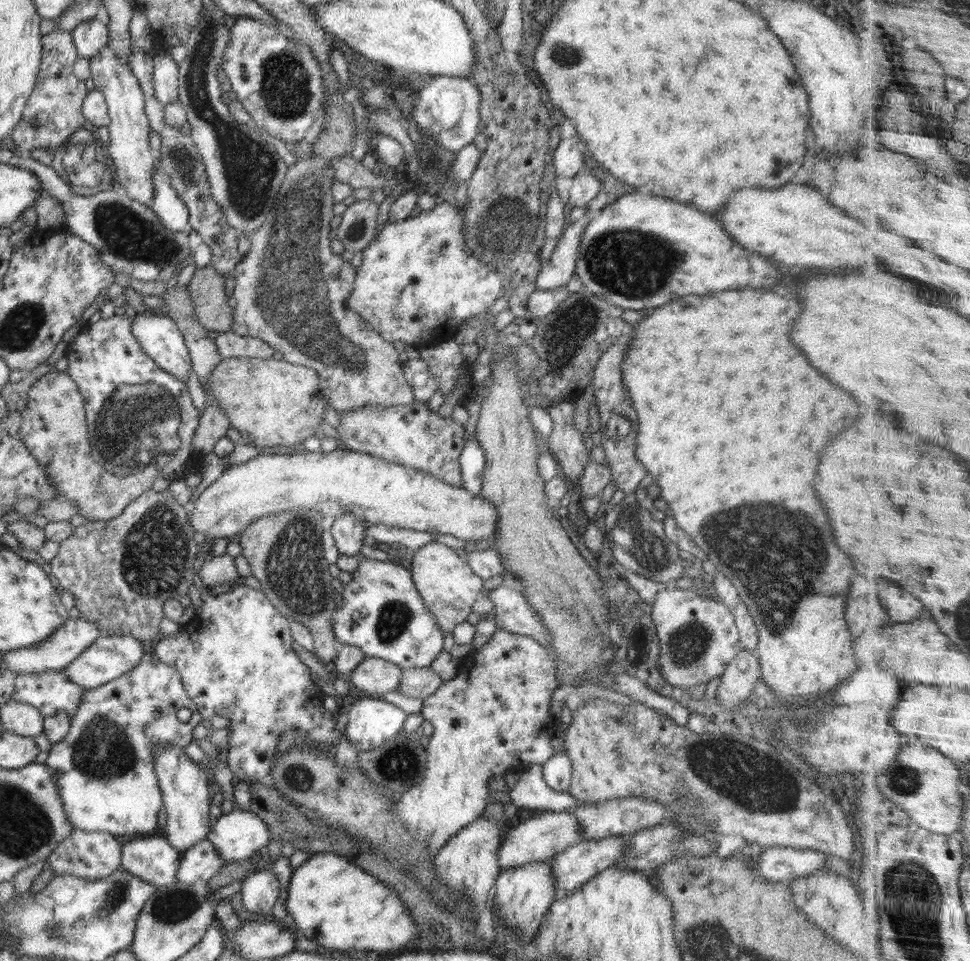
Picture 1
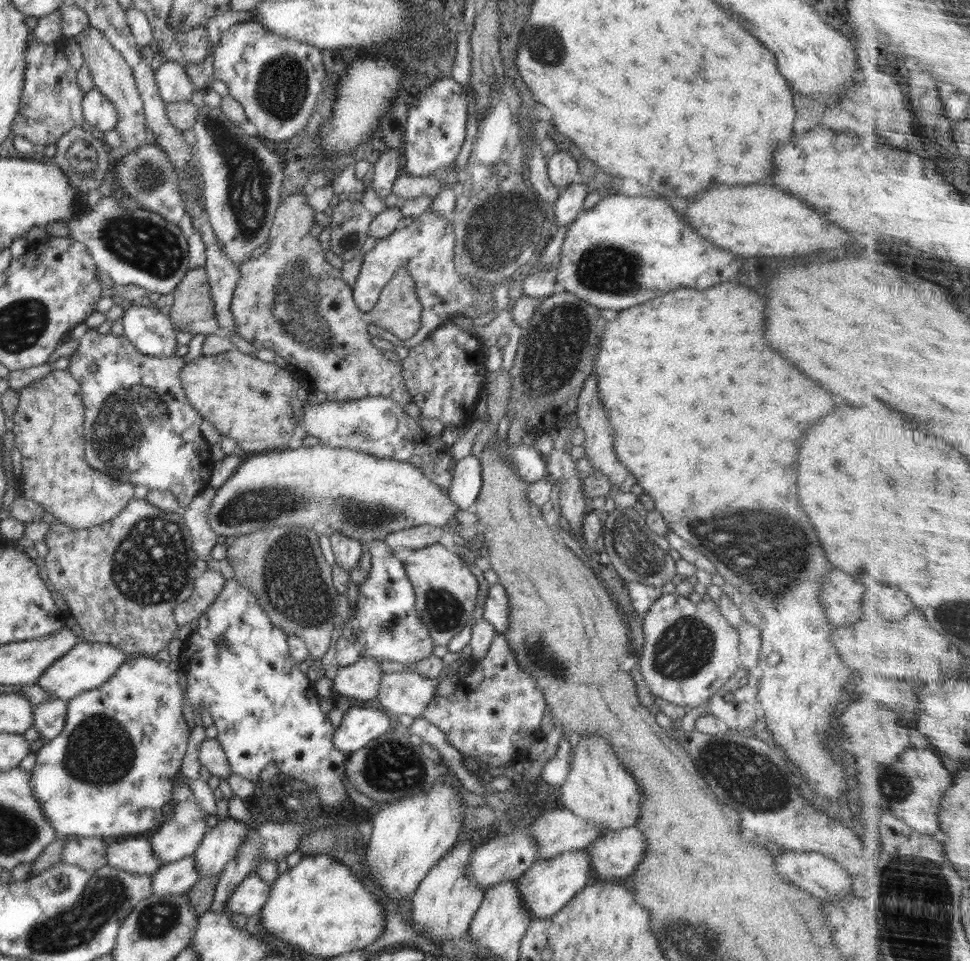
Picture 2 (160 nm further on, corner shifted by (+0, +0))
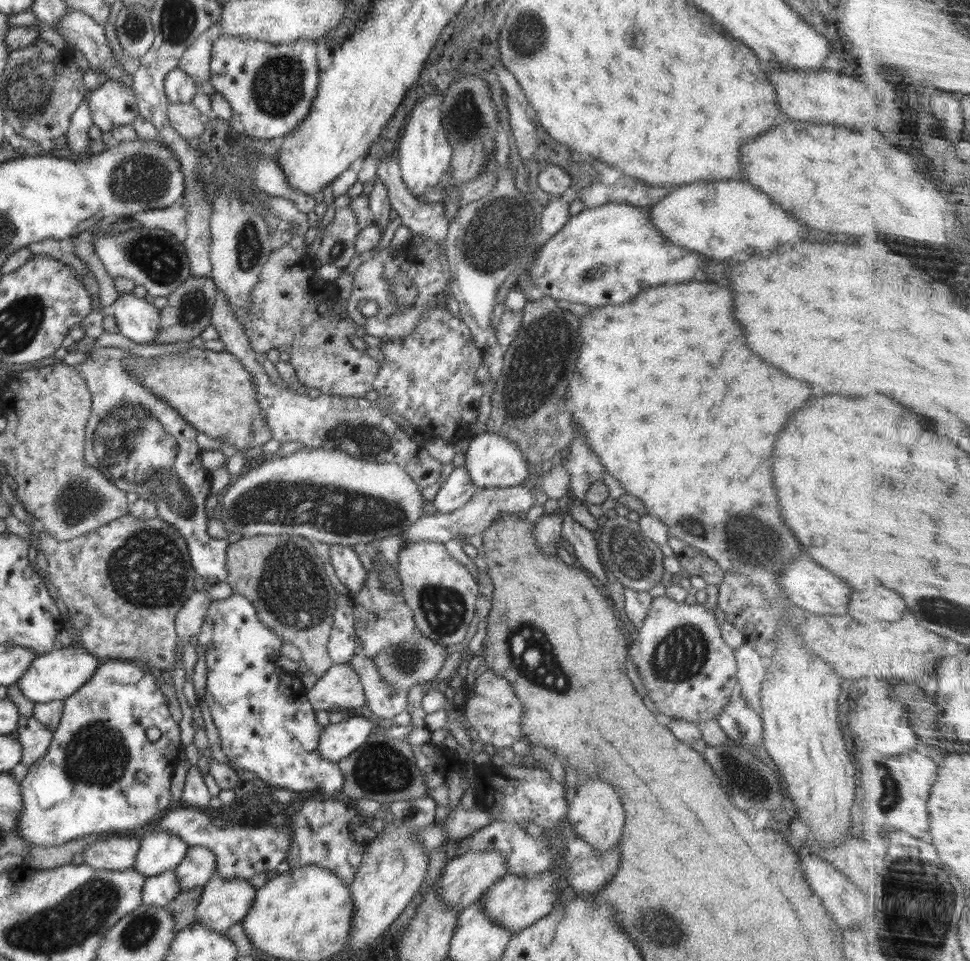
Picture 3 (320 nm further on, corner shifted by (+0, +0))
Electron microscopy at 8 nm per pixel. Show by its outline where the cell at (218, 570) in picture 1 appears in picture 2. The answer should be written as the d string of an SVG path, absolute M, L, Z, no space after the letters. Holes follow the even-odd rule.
M209 567L200 573L194 579L194 586L188 600L179 602L174 607L173 615L176 624L179 627L184 626L205 613L212 601L220 594L226 581L221 573Z

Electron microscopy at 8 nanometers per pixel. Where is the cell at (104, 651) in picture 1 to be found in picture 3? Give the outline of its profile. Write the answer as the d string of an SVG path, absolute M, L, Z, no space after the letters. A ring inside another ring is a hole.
M79 643L63 649L53 648L50 652L37 657L32 662L28 672L24 672L21 679L16 683L22 694L34 703L67 699L78 688L82 687L104 662L100 657L88 652Z

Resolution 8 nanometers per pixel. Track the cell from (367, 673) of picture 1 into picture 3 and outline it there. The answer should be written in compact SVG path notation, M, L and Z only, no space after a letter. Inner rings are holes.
M348 662L333 664L328 668L314 686L307 690L307 699L315 712L341 711L343 708L364 706L365 692L358 673Z

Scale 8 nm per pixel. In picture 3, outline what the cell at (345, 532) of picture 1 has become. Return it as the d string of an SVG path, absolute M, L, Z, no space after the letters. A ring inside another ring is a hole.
M329 545L329 563L332 564L340 582L348 588L350 598L361 590L367 577L367 570L362 566L358 556L353 547Z

